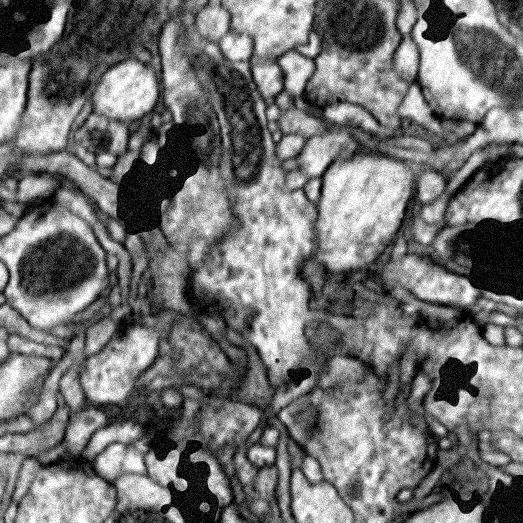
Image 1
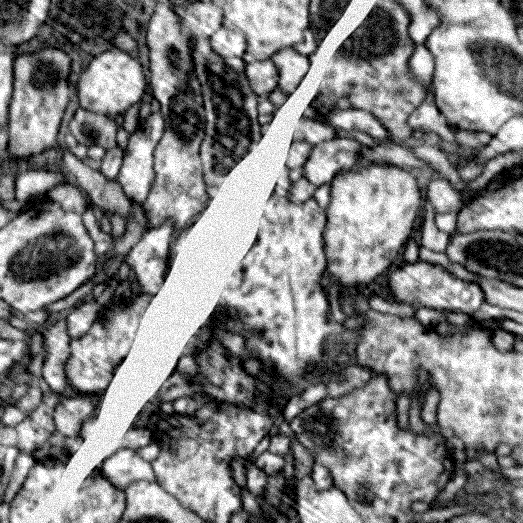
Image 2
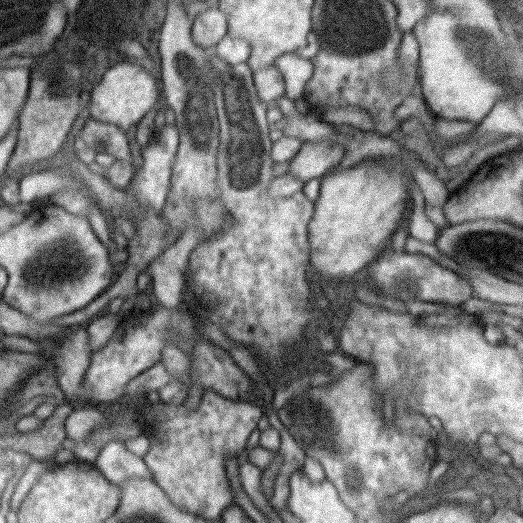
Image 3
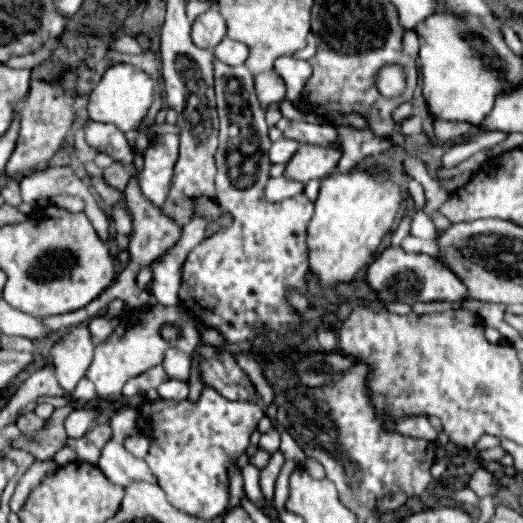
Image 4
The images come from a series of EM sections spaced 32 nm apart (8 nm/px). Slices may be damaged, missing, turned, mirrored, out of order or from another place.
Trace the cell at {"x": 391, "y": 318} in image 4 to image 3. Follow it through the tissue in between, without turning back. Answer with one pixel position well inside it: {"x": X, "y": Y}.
{"x": 474, "y": 388}

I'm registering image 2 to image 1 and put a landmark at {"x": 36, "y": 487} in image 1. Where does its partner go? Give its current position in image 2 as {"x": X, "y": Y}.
{"x": 29, "y": 482}

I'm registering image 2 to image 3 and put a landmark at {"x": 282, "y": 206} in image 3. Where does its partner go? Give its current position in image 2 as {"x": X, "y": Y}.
{"x": 296, "y": 216}

